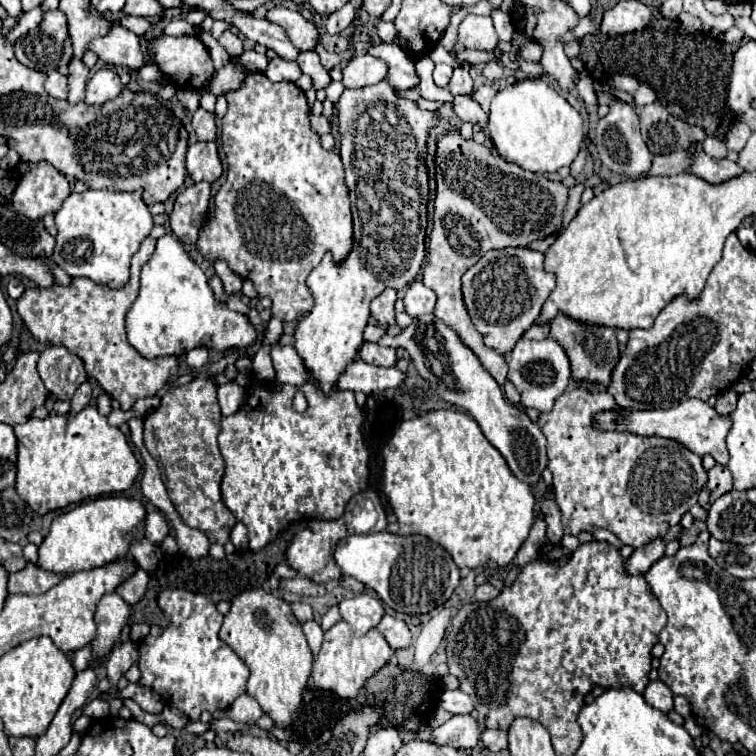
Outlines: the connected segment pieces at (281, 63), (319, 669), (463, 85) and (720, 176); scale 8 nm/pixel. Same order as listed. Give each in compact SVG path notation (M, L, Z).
M274 57L266 67L266 77L270 81L296 81L302 75L296 61L284 61L282 57Z
M338 621L324 633L322 649L314 659L312 681L318 689L334 691L344 699L356 699L364 683L390 661L392 653L394 649L386 643L386 639L376 629L368 631L364 637L354 637L350 625L346 621Z
M456 67L454 69L454 75L452 75L450 85L448 85L448 91L452 95L470 95L472 93L472 77L470 77L466 67Z
M698 149L692 165L692 173L712 185L720 185L732 177L738 177L740 173L744 173L744 169L728 159L712 159L702 149Z

